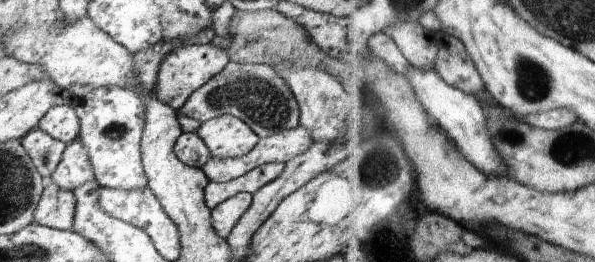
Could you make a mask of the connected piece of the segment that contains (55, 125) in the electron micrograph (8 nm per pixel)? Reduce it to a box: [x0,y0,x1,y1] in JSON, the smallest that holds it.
[38,105,79,144]

